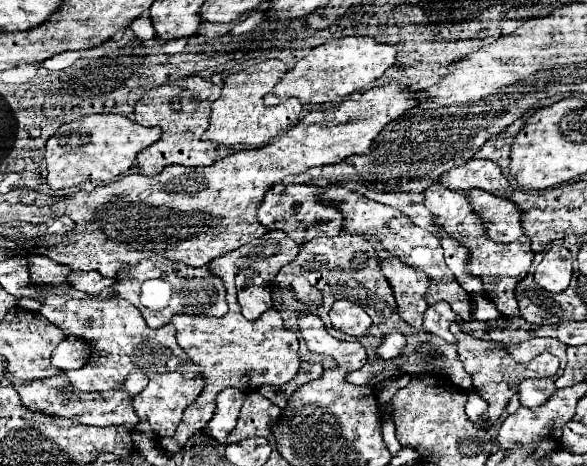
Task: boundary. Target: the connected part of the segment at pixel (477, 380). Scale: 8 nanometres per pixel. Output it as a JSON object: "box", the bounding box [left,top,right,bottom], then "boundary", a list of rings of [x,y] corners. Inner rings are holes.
{"box":[450,322,558,427],"boundary":[[[458,322],[452,323],[450,330],[456,339],[458,339],[458,359],[462,361],[464,369],[472,375],[474,379],[474,391],[486,399],[490,405],[488,405],[488,413],[486,413],[486,419],[488,419],[488,427],[500,417],[502,409],[508,405],[510,397],[516,393],[518,389],[518,383],[522,379],[528,379],[528,377],[536,377],[536,379],[544,379],[544,377],[552,377],[558,373],[558,357],[554,357],[552,353],[542,353],[538,357],[534,357],[530,363],[514,363],[508,355],[506,355],[506,349],[500,345],[500,343],[494,343],[494,341],[480,341],[480,339],[474,339],[470,333],[464,333],[460,331]]]}

